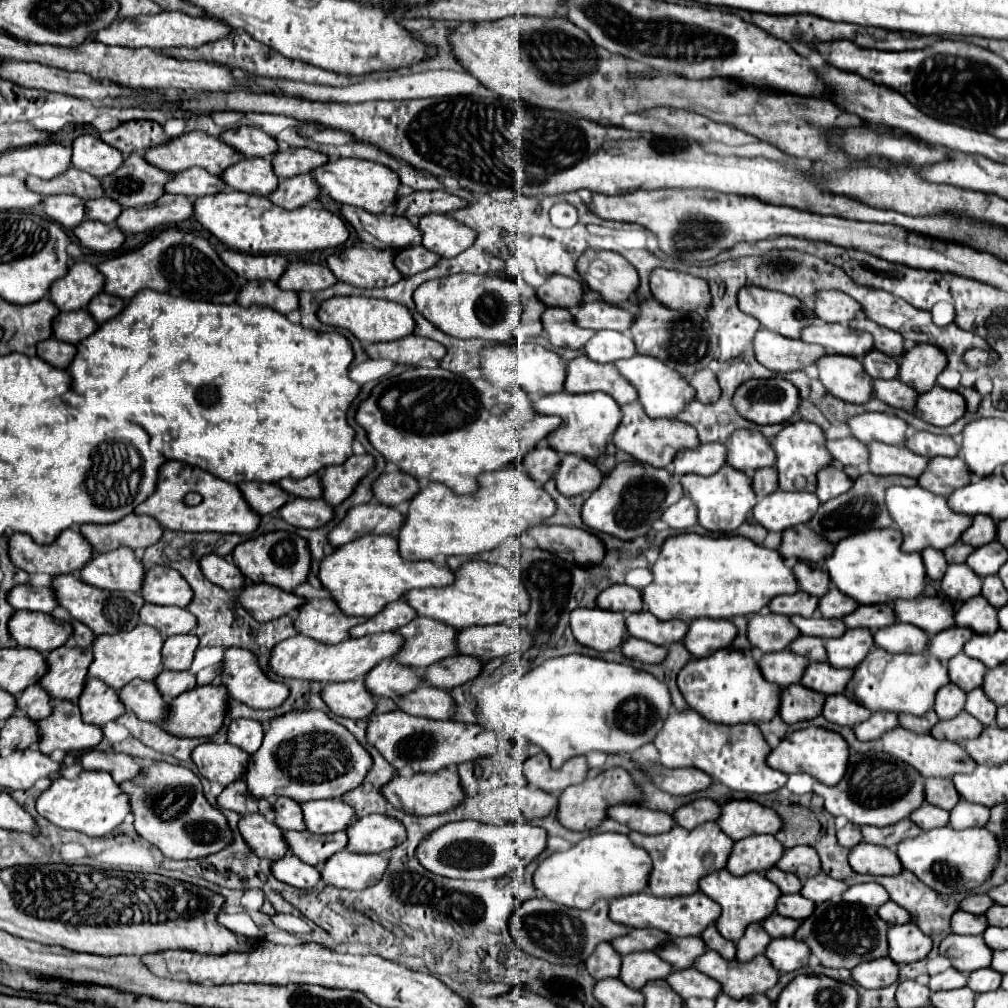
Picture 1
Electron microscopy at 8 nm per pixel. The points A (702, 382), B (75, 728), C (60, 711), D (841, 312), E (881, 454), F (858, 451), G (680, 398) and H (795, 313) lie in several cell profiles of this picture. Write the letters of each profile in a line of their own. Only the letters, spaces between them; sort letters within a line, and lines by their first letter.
A
B C
D
E
F
G
H

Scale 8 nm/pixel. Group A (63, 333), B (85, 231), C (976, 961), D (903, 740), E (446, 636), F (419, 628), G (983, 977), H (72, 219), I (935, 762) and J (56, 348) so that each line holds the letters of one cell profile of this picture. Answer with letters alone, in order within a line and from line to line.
A
B
C
D I
E F
G
H
J

